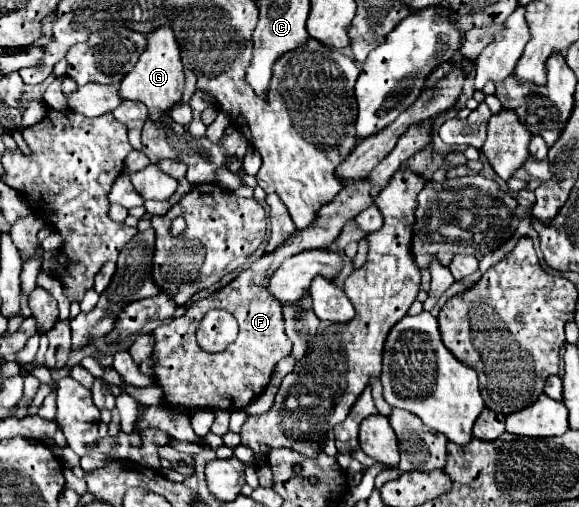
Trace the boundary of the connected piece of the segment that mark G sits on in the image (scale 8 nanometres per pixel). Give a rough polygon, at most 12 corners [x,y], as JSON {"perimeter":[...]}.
{"perimeter":[[171,27],[147,35],[119,97],[159,123],[183,95],[181,49]]}

